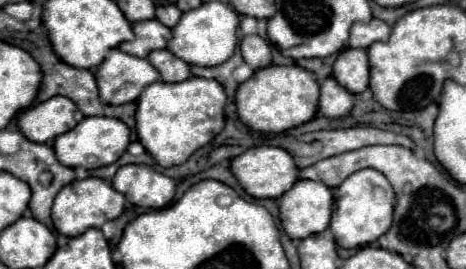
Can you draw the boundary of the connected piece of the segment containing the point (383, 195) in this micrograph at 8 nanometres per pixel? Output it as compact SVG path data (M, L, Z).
M358 170L348 176L334 190L334 214L330 222L330 232L338 246L342 248L358 248L364 244L376 242L382 234L386 234L392 226L394 214L394 190L384 174L378 170Z

